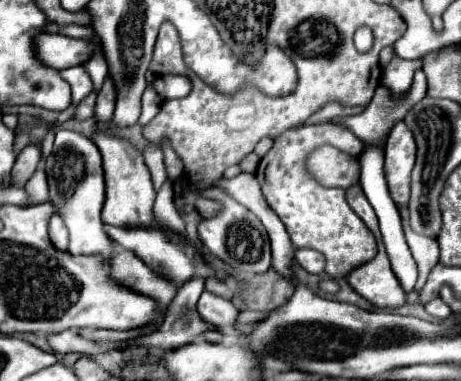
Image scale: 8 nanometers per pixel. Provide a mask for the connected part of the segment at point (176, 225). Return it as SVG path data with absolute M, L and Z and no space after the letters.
M167 178L165 184L161 186L161 190L157 192L155 218L159 218L163 222L163 226L171 226L171 230L179 230L179 234L185 234L185 224L173 204L173 180L171 178Z

